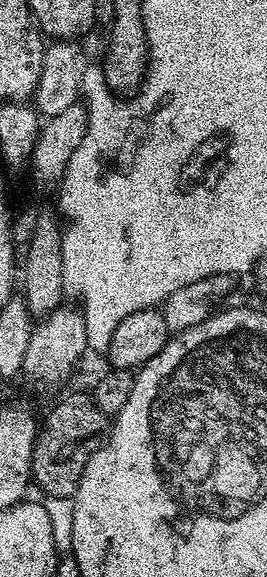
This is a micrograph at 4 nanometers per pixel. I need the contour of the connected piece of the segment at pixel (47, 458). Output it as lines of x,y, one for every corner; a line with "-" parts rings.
86,391
71,392
64,400
57,401
55,409
48,414
47,421
44,424
42,421
35,438
31,459
34,487
39,487
51,496
74,497
81,482
81,474
85,474
85,466
92,452
96,452
101,446
108,428
109,416
95,405
95,401

